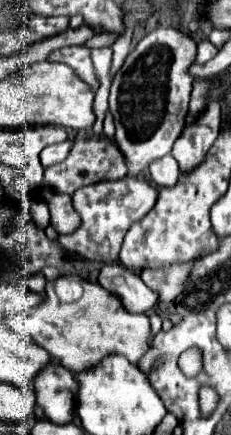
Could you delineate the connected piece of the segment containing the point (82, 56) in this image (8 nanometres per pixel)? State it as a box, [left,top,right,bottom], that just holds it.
[49,46,99,90]

